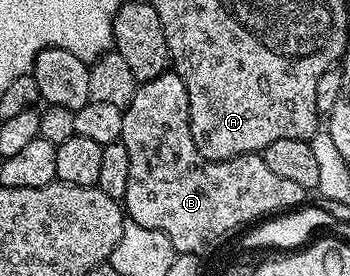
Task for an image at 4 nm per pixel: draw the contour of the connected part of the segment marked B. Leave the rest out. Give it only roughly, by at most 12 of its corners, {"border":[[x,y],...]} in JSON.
{"border":[[174,70],[123,113],[126,214],[180,255],[308,198],[262,154],[197,161]]}

